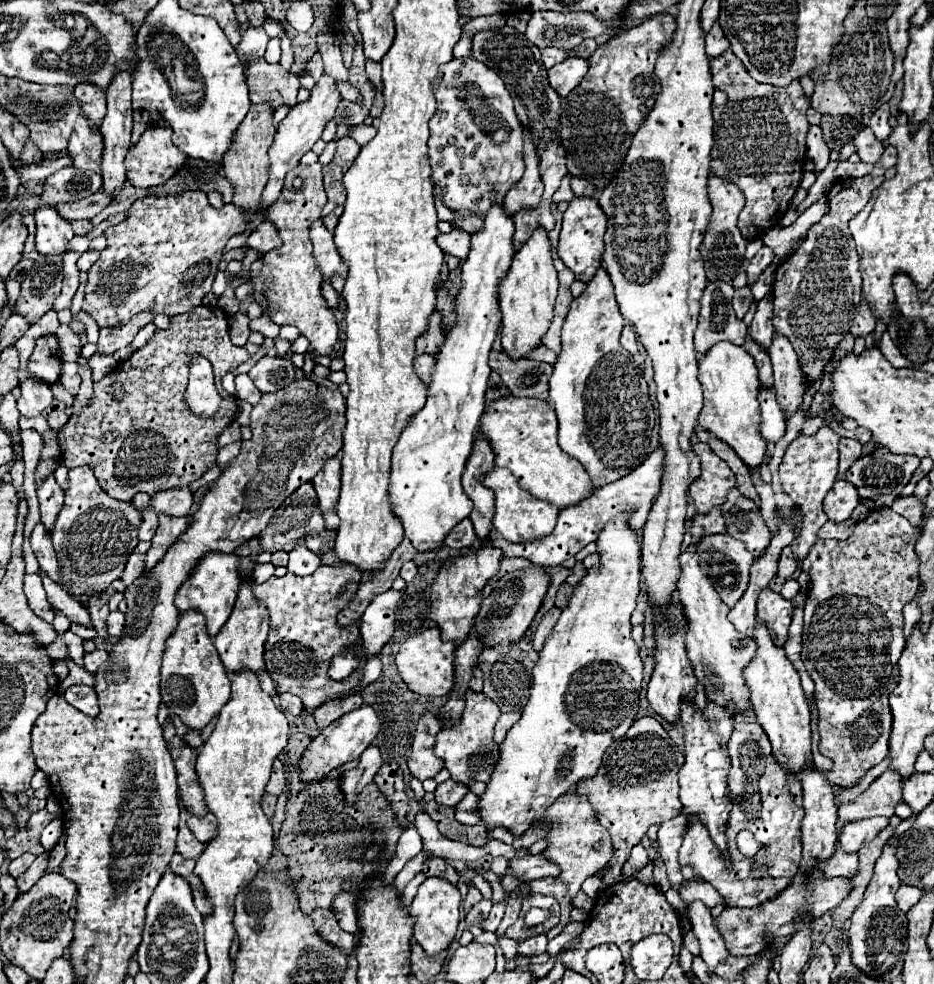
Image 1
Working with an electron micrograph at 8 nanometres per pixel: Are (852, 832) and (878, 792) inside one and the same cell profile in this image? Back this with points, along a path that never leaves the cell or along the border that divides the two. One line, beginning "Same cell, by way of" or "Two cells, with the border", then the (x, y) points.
Two cells, with the border (840, 827), (845, 826), (847, 823), (852, 823), (853, 821), (860, 821), (861, 819), (868, 819), (876, 816), (883, 816), (886, 820)

